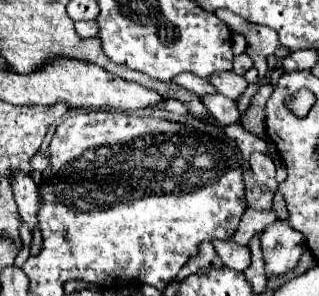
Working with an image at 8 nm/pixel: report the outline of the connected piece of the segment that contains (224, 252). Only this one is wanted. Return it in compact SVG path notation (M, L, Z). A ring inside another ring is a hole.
M214 240L212 244L226 268L242 272L250 266L250 248L248 246L240 246L234 240Z

